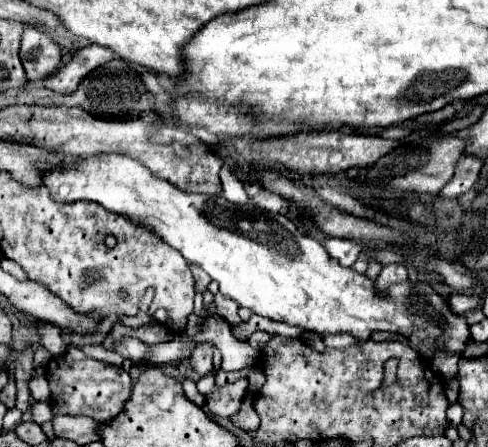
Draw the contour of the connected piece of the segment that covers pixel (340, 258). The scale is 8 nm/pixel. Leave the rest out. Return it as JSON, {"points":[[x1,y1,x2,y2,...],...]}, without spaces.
{"points":[[327,239,325,249,331,259,335,259,341,267,351,267,355,259,359,257,363,245,357,241,345,241,345,239]]}

